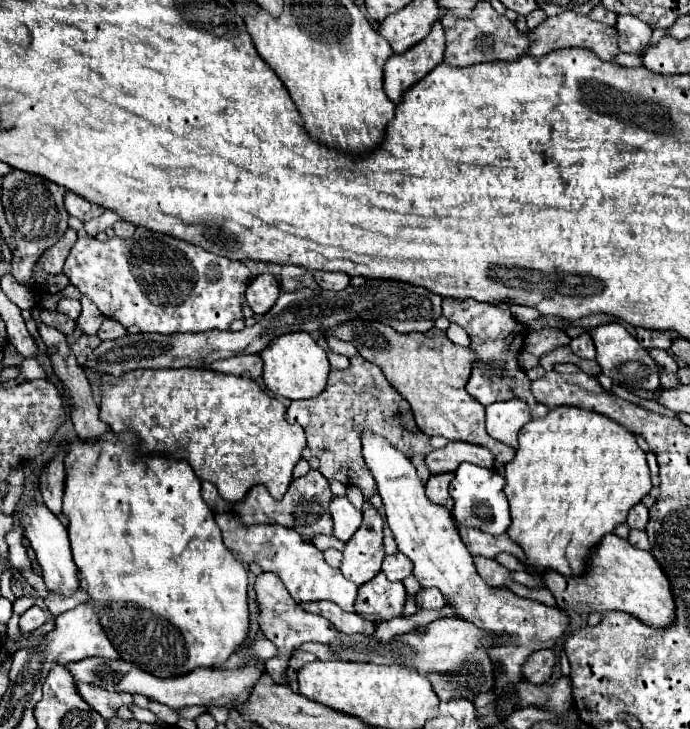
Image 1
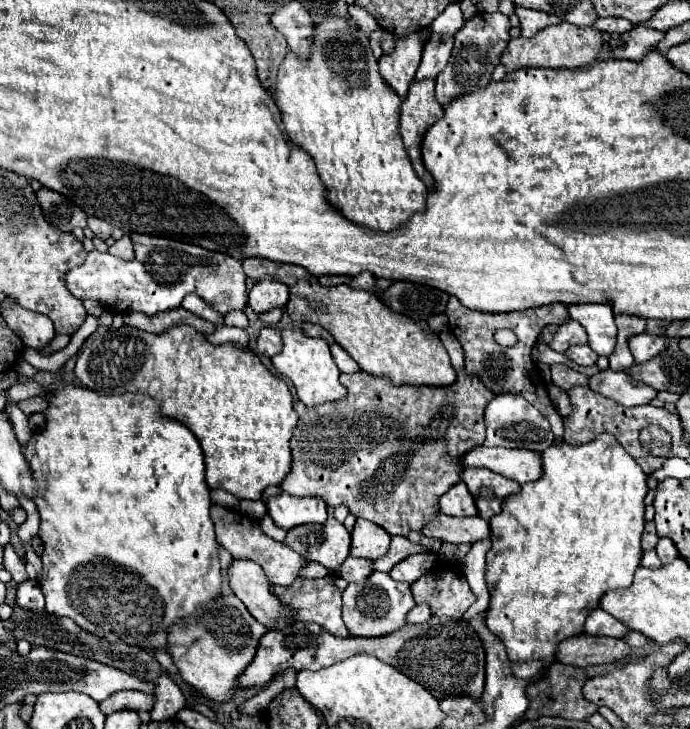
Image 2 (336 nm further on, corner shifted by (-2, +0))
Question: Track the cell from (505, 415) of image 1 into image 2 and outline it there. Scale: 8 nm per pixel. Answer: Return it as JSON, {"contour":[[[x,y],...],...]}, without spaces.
{"contour":[[[496,395],[484,413],[486,419],[486,445],[494,447],[510,447],[510,449],[530,449],[530,451],[546,451],[554,443],[554,435],[550,431],[548,419],[524,401],[520,395]]]}

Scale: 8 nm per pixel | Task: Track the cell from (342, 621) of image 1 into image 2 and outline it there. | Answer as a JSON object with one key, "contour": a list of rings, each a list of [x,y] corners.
{"contour":[[[328,575],[322,579],[296,579],[292,585],[288,587],[272,587],[272,593],[282,601],[288,603],[296,615],[292,617],[294,621],[314,621],[320,627],[324,627],[328,633],[336,635],[336,637],[348,637],[348,629],[342,621],[342,591],[346,589],[346,581],[338,575]]]}

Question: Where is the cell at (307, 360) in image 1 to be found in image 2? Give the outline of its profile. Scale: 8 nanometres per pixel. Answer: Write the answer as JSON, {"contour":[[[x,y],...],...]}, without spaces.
{"contour":[[[292,329],[282,331],[282,337],[284,337],[284,349],[282,349],[282,353],[278,353],[272,359],[272,365],[276,367],[278,373],[282,373],[284,377],[288,377],[294,383],[296,395],[302,403],[306,403],[308,407],[314,407],[314,405],[320,405],[326,401],[338,401],[348,393],[346,387],[340,385],[340,381],[338,381],[340,371],[330,355],[330,347],[324,339],[312,339],[312,337],[302,335],[300,331],[292,331]]]}

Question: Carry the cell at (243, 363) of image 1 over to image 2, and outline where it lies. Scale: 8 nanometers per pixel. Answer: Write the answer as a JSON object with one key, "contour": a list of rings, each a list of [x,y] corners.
{"contour":[[[264,327],[258,335],[258,353],[266,355],[266,357],[274,357],[276,353],[282,351],[282,331],[280,329],[272,329],[272,327]]]}

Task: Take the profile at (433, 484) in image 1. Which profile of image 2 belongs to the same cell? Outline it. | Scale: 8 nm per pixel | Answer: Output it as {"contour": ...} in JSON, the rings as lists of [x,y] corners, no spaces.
{"contour":[[[464,483],[454,485],[448,493],[442,495],[440,513],[452,515],[452,517],[466,517],[466,515],[476,517],[478,515],[472,493],[468,491],[468,487],[464,487]]]}

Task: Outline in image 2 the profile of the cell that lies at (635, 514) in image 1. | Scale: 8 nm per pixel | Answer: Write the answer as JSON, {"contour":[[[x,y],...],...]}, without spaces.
{"contour":[[[650,521],[650,523],[646,523],[646,527],[644,527],[644,535],[642,535],[642,549],[644,549],[644,551],[654,549],[654,547],[656,547],[656,543],[658,543],[656,527],[654,527],[654,523]]]}

